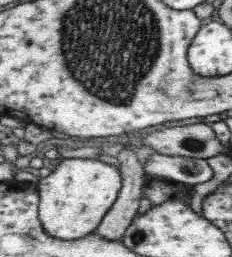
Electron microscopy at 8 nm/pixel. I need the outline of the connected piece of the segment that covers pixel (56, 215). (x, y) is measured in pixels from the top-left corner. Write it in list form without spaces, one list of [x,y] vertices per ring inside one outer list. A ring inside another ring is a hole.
[[[80,157],[62,159],[56,169],[36,184],[39,190],[39,219],[42,228],[54,238],[66,239],[67,241],[81,239],[96,230],[102,217],[114,204],[122,186],[121,170],[99,159]]]

